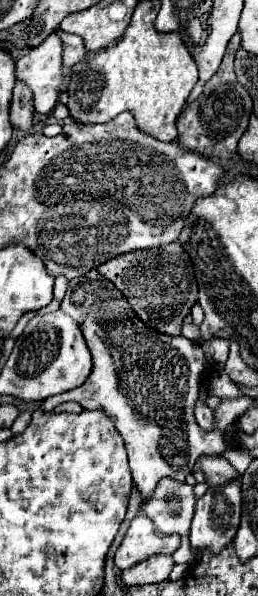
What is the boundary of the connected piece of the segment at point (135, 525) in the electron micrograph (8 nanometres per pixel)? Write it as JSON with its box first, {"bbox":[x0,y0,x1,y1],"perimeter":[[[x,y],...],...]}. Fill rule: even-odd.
{"bbox":[114,514,180,570],"perimeter":[[[138,514],[132,520],[120,548],[116,550],[114,562],[120,570],[124,570],[154,554],[174,554],[178,546],[180,546],[180,536],[158,534],[154,524],[144,514]]]}

